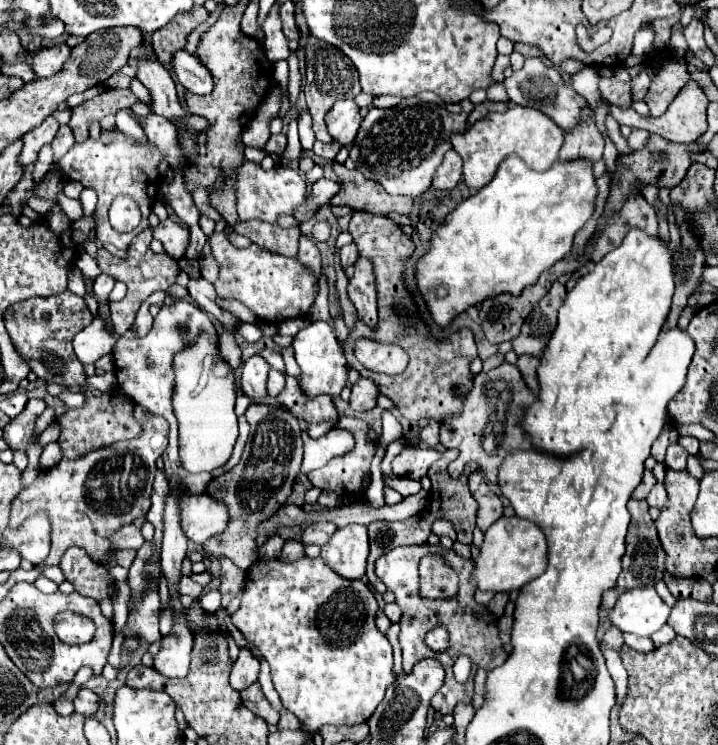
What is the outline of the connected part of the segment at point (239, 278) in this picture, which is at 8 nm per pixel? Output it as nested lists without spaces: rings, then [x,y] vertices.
[[[214,232],[208,238],[212,258],[218,262],[218,280],[214,282],[216,296],[224,300],[240,300],[264,322],[282,322],[286,318],[306,316],[318,294],[316,278],[298,262],[280,254],[268,254],[256,244],[250,248],[236,248],[230,244],[226,232]]]

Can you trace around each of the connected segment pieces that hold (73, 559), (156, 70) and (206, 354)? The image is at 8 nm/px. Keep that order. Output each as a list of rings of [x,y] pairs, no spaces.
[[[82,548],[66,550],[60,560],[60,568],[78,592],[84,592],[94,600],[110,598],[114,594],[114,584],[108,578],[108,570],[102,564],[92,562]]]
[[[154,58],[140,60],[136,78],[148,88],[148,92],[152,96],[150,108],[154,114],[164,116],[166,120],[186,118],[186,112],[176,94],[174,80],[168,74],[168,70],[162,64],[158,64],[158,60],[154,60]]]
[[[200,336],[192,346],[176,354],[174,372],[176,388],[172,402],[180,424],[182,466],[192,474],[212,472],[228,462],[238,438],[238,422],[234,414],[234,372],[220,358],[218,344],[214,344],[208,336]]]

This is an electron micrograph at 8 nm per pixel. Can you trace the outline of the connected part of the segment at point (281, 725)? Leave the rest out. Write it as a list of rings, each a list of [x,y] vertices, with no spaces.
[[[282,708],[279,712],[278,729],[298,729],[301,727],[300,721],[290,711]]]

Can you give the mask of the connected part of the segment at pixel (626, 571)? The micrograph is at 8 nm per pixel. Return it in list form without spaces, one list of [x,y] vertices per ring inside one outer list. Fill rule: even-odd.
[[[630,500],[628,502],[628,512],[632,516],[632,522],[630,522],[628,536],[626,536],[626,554],[622,556],[622,574],[618,576],[616,586],[602,594],[602,608],[604,610],[610,610],[624,590],[654,584],[654,582],[662,580],[662,574],[666,570],[666,566],[664,566],[664,550],[660,546],[654,522],[652,522],[652,518],[648,514],[646,500]]]

